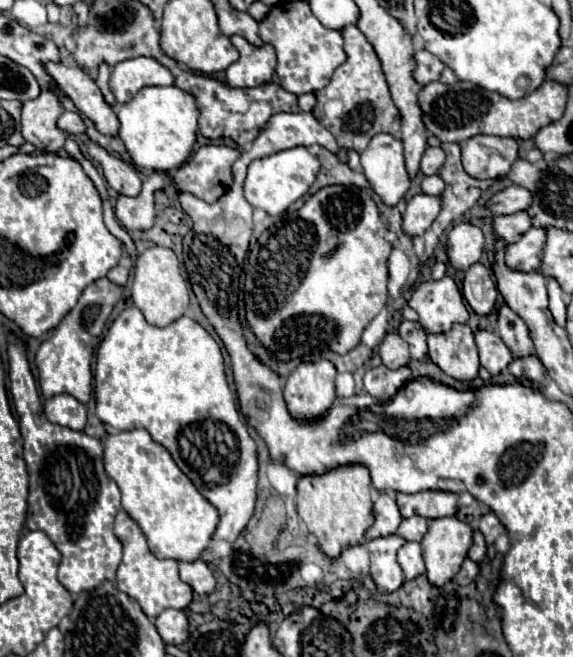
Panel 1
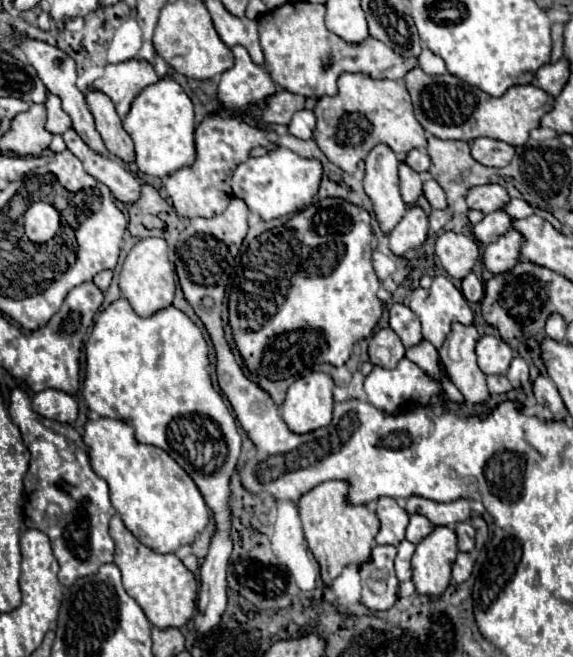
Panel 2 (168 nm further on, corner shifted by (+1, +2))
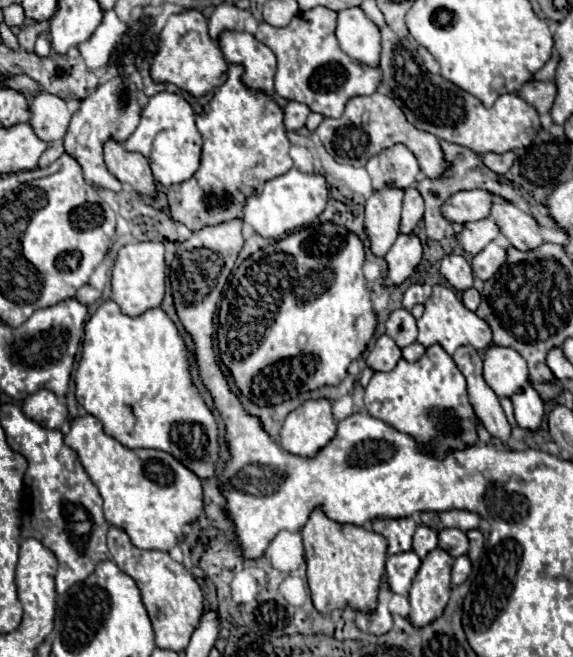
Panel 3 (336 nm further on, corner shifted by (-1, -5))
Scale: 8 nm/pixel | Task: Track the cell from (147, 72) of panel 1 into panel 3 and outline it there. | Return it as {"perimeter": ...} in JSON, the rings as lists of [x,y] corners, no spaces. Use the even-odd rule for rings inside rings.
{"perimeter":[[[116,76],[110,82],[98,86],[88,98],[84,98],[80,108],[72,116],[72,122],[70,122],[68,132],[64,136],[66,154],[76,158],[76,162],[80,164],[80,168],[84,172],[86,182],[94,184],[96,188],[110,188],[114,192],[122,190],[120,180],[116,180],[116,176],[112,176],[104,164],[102,146],[108,140],[122,144],[134,132],[134,128],[140,120],[140,106],[136,104],[136,98],[138,98],[138,88],[126,76]],[[122,92],[126,96],[124,106],[122,106]]]}

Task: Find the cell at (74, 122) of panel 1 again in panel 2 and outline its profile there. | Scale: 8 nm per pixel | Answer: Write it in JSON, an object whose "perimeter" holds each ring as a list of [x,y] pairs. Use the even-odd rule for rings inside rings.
{"perimeter":[[[48,95],[48,99],[46,99],[46,109],[48,109],[46,129],[48,129],[50,133],[64,133],[64,131],[68,131],[68,129],[72,127],[72,121],[70,121],[70,117],[62,111],[58,97]]]}

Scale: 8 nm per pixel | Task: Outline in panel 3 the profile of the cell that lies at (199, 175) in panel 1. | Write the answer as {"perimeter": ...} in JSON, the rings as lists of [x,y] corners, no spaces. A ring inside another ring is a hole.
{"perimeter":[[[230,66],[226,82],[216,90],[212,100],[196,116],[196,126],[204,138],[202,160],[198,172],[182,184],[168,188],[170,214],[176,222],[186,224],[190,230],[200,230],[204,226],[216,226],[234,218],[242,218],[242,208],[246,198],[258,192],[268,180],[282,176],[292,168],[292,158],[288,156],[290,140],[282,122],[282,108],[266,94],[254,92],[242,84],[242,66]]]}

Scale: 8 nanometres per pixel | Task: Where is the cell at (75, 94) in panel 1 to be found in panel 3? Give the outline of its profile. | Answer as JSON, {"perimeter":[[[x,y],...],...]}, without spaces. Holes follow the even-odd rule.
{"perimeter":[[[110,140],[104,146],[104,160],[106,160],[108,170],[122,184],[132,186],[140,196],[146,196],[146,198],[156,198],[158,196],[150,164],[138,152],[128,152],[120,144]]]}

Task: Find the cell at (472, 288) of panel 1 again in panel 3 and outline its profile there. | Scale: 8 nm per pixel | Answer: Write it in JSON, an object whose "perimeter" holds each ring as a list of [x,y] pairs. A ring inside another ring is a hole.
{"perimeter":[[[468,288],[466,292],[462,292],[462,304],[468,308],[468,310],[476,310],[478,304],[480,304],[480,294],[476,288]]]}

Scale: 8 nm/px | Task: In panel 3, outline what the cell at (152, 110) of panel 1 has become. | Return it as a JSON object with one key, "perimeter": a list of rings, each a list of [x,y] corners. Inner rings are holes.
{"perimeter":[[[158,92],[150,98],[148,106],[142,108],[140,124],[124,142],[124,148],[128,152],[140,152],[144,158],[148,158],[156,182],[164,188],[190,180],[198,170],[202,152],[202,134],[194,124],[194,110],[180,94]]]}

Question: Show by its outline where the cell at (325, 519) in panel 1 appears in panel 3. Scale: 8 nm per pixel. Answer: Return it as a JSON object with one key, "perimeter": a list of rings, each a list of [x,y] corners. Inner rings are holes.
{"perimeter":[[[314,510],[302,528],[308,586],[318,612],[330,616],[334,610],[352,608],[358,612],[374,612],[378,604],[378,588],[386,562],[386,540],[376,532],[366,532],[360,526],[342,526]]]}

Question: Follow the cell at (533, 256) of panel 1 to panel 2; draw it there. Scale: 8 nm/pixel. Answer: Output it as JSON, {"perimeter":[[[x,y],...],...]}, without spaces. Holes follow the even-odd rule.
{"perimeter":[[[510,229],[506,235],[502,235],[496,243],[490,243],[484,251],[484,265],[494,275],[506,273],[520,263],[520,251],[522,251],[524,237],[520,231]]]}

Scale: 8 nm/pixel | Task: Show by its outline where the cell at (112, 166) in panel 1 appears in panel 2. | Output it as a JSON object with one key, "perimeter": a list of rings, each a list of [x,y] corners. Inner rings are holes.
{"perimeter":[[[16,31],[16,39],[18,39],[18,49],[22,49],[24,55],[26,55],[26,63],[36,69],[36,73],[38,73],[38,77],[42,79],[42,83],[46,85],[46,89],[48,89],[52,95],[58,95],[58,97],[60,97],[62,109],[70,115],[72,127],[74,127],[74,131],[82,137],[82,141],[84,141],[92,151],[96,151],[98,155],[112,157],[110,151],[106,149],[100,133],[98,133],[96,127],[94,127],[94,119],[92,119],[92,115],[90,115],[90,111],[88,111],[88,107],[86,107],[86,103],[84,103],[82,91],[76,87],[76,65],[74,65],[74,59],[72,59],[70,55],[66,55],[64,51],[60,51],[58,47],[52,47],[52,45],[48,45],[48,43],[44,43],[44,41],[38,41],[38,39],[34,39],[34,37],[28,37],[28,35],[24,35],[24,33],[18,33],[18,31]]]}

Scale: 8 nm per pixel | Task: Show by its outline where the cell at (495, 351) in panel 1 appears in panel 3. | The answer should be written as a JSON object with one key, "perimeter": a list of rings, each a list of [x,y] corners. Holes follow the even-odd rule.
{"perimeter":[[[492,344],[484,354],[484,380],[498,398],[510,398],[530,384],[526,360],[512,348]]]}

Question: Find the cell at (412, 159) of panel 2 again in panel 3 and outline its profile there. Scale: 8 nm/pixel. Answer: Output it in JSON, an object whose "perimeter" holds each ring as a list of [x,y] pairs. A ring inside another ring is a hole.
{"perimeter":[[[394,144],[370,158],[366,170],[372,178],[374,190],[382,190],[384,186],[406,190],[416,182],[420,172],[414,154],[404,144]]]}

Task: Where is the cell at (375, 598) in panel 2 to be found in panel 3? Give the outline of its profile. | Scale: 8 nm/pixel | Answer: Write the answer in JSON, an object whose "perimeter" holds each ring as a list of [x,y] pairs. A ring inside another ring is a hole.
{"perimeter":[[[382,578],[376,612],[374,614],[362,614],[362,612],[358,612],[356,614],[356,626],[362,632],[368,632],[368,634],[376,634],[376,636],[386,634],[392,628],[392,614],[388,610],[390,598],[392,598],[392,592],[388,592],[388,584],[384,584],[384,578]]]}

